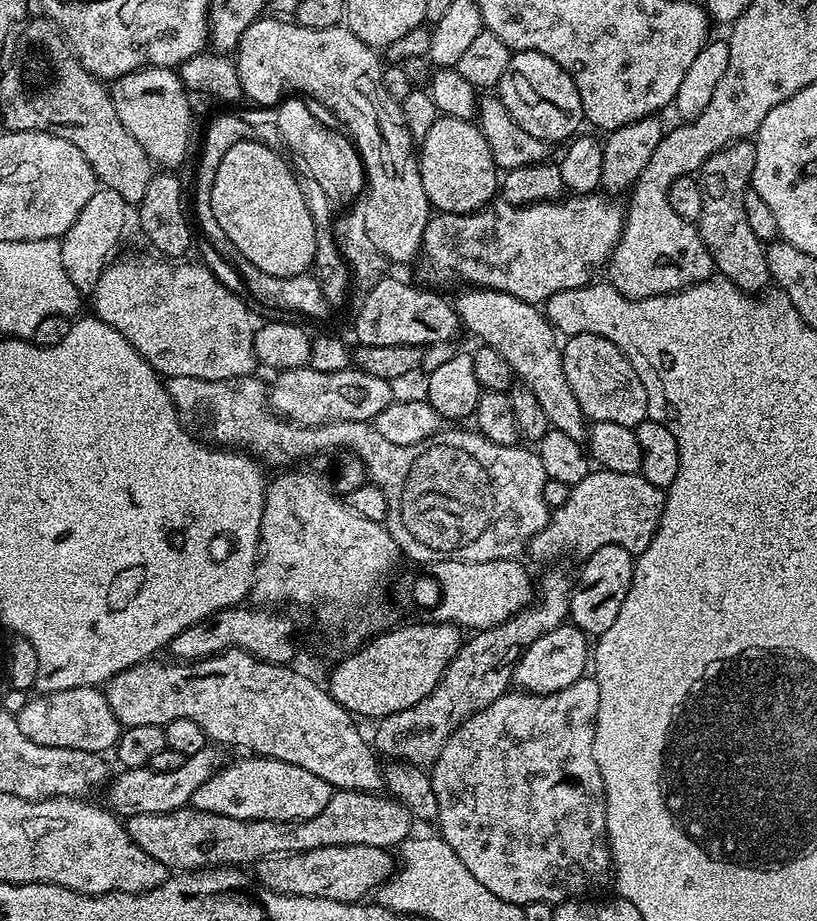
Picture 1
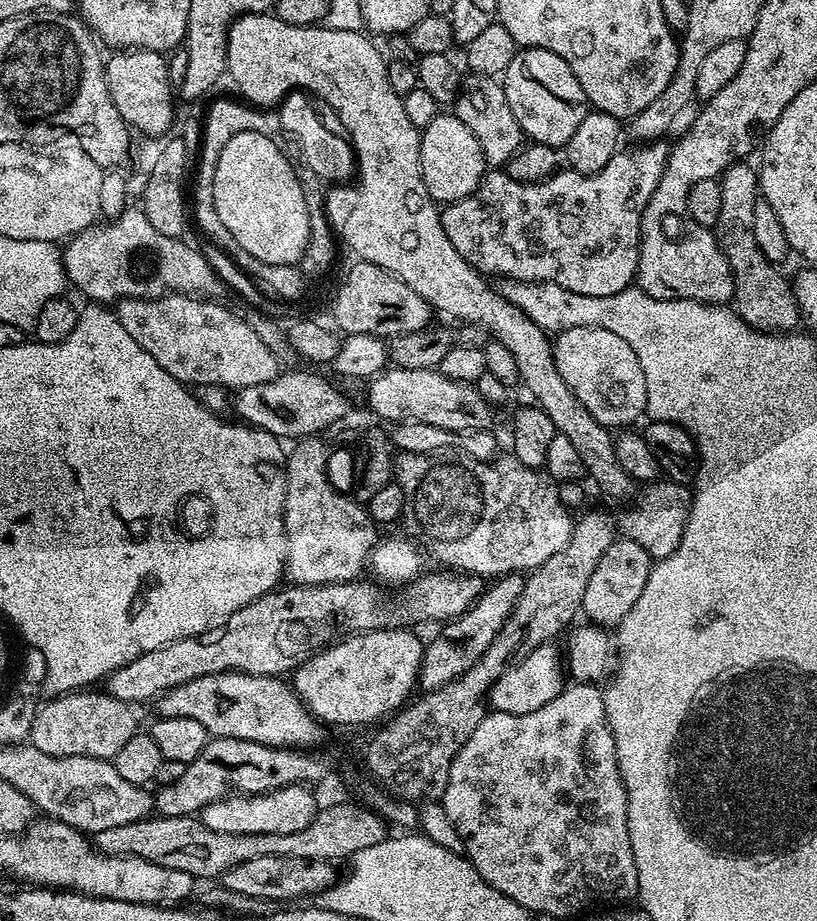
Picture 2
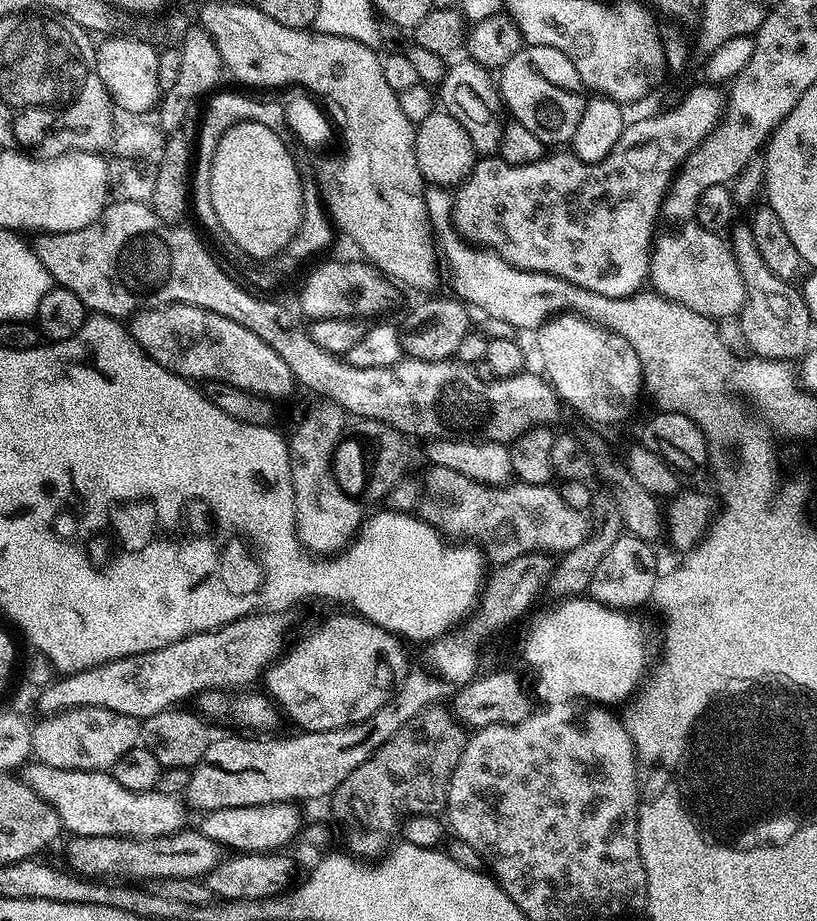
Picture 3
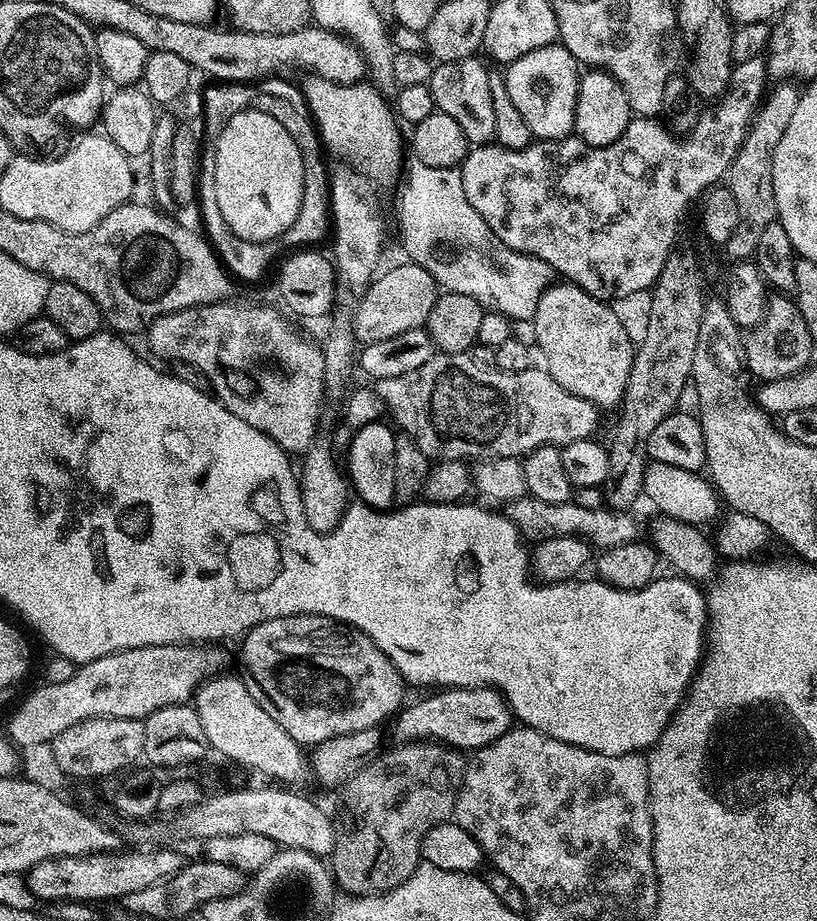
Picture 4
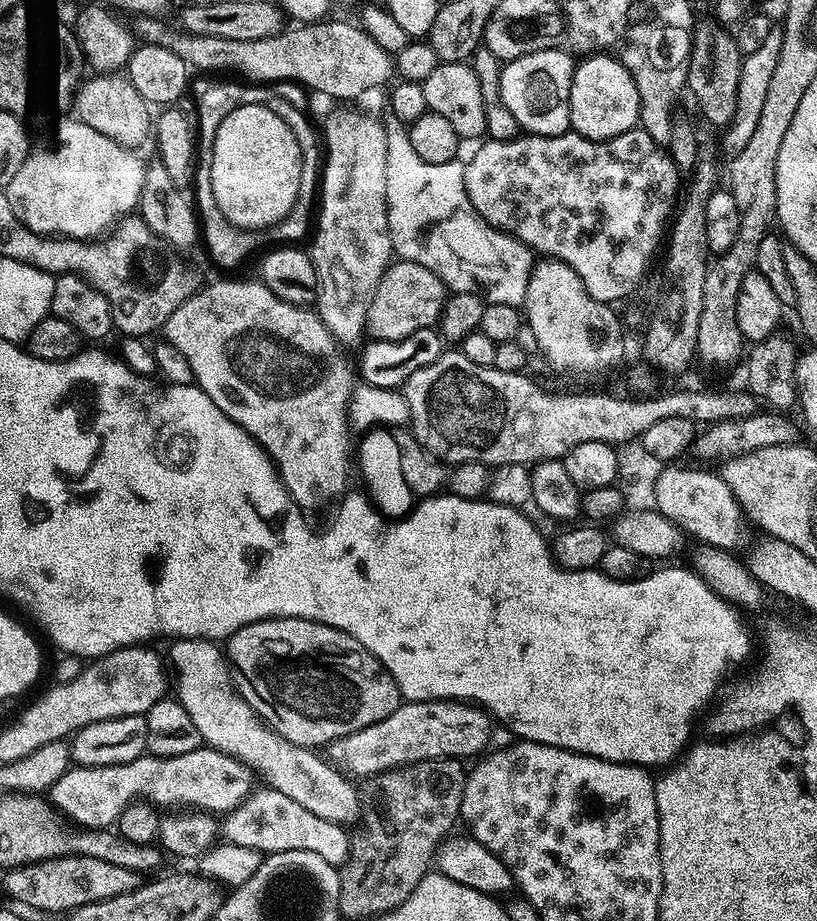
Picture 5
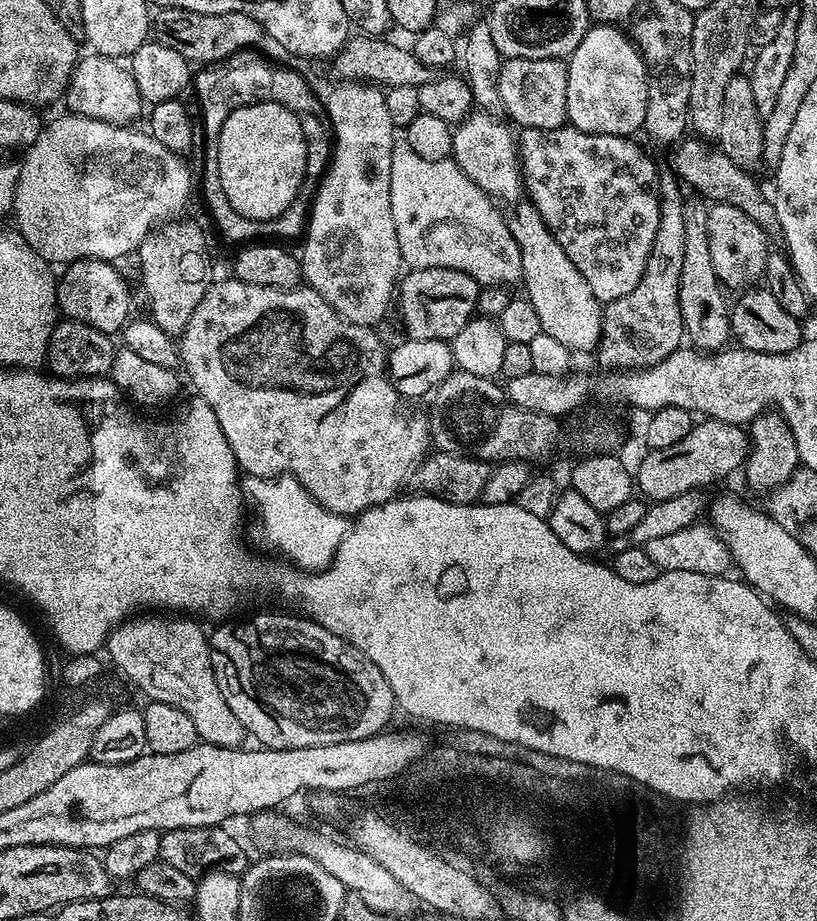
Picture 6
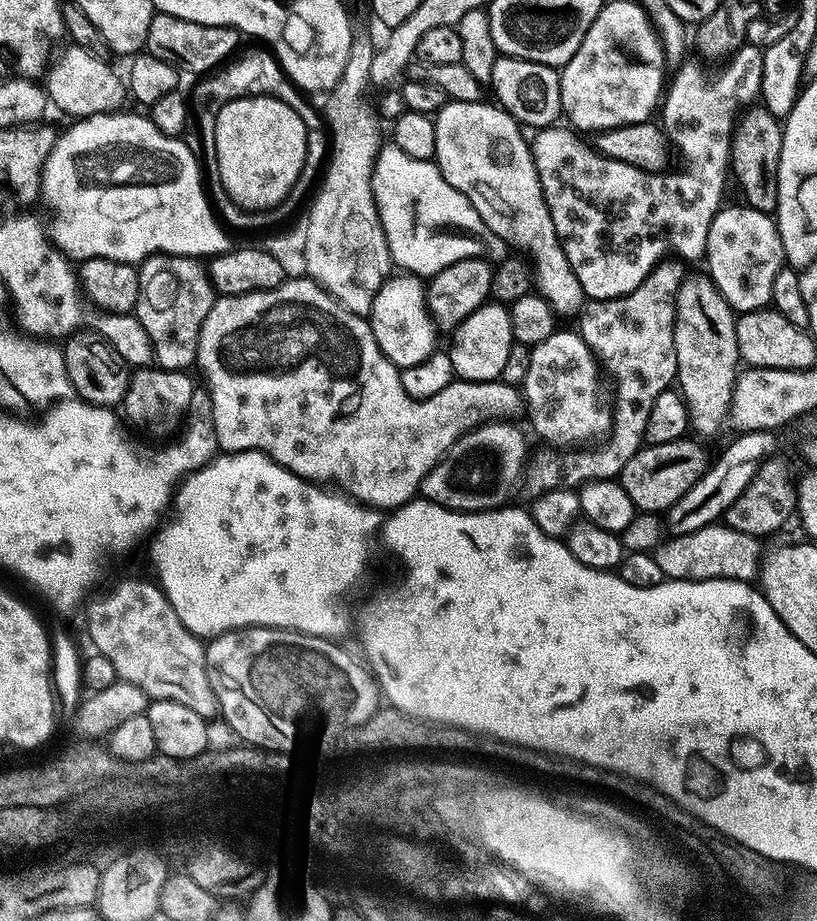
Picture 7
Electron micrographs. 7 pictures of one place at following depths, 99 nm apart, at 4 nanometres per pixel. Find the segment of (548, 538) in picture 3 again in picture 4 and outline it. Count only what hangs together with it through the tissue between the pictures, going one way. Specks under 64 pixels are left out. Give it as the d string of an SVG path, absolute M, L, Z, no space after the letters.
M524 495L520 500L507 505L506 515L514 522L514 526L520 531L525 541L535 542L546 538L558 538L559 536L581 536L588 541L593 549L603 550L629 544L631 540L640 536L640 528L632 517L631 511L613 512L605 506L598 510L586 510L574 502L566 504L551 504L535 500L532 496Z

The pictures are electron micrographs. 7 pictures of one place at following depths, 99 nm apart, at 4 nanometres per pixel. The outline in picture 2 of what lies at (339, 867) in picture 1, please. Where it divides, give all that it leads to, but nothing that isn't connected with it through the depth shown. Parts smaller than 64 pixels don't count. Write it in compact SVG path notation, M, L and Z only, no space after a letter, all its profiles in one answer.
M263 856L253 858L250 862L242 862L226 870L222 877L222 886L226 890L234 890L234 894L250 894L250 898L274 900L277 902L300 902L303 896L315 897L325 892L330 885L336 883L337 865L326 860L310 858L286 858L285 856Z

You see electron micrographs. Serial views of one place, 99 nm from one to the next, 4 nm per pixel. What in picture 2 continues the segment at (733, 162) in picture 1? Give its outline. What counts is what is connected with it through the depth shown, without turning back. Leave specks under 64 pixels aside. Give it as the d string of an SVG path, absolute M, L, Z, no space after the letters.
M748 162L730 164L719 176L722 192L722 210L718 214L715 226L716 241L730 262L732 281L736 287L734 310L757 332L787 334L801 323L800 307L796 304L796 295L792 293L789 277L780 273L777 265L770 263L766 254L758 250L758 241L754 238L754 202L758 198L758 172Z

